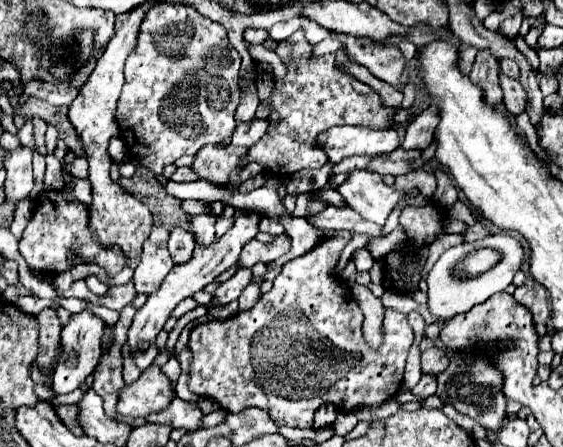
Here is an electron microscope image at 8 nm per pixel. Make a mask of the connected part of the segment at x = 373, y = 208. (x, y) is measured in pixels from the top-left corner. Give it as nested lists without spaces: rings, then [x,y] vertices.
[[[367,170],[351,172],[349,180],[339,186],[339,194],[345,198],[349,208],[353,208],[365,220],[371,220],[379,226],[387,222],[389,214],[395,206],[399,206],[401,200],[405,200],[405,206],[423,206],[429,200],[423,194],[407,198],[405,192],[383,184],[383,178],[379,174]]]

